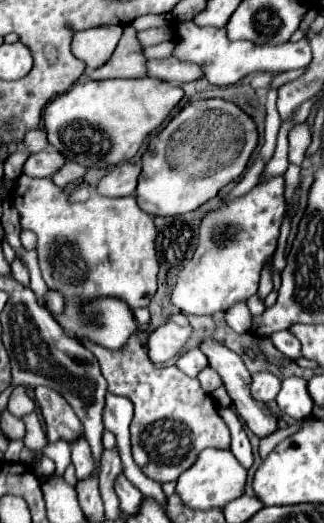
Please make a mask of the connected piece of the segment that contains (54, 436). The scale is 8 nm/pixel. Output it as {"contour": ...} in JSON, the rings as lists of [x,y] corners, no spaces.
{"contour":[[[37,387],[35,399],[41,407],[41,415],[45,421],[45,435],[49,443],[57,443],[61,439],[73,443],[83,437],[83,425],[77,419],[71,405],[53,389]]]}

